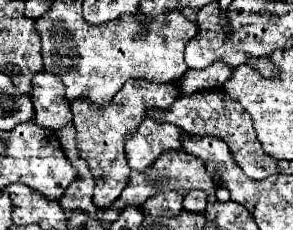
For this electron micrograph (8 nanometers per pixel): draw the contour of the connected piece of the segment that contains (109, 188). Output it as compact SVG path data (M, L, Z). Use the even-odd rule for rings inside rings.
M128 80L124 88L112 98L108 106L92 106L92 102L78 98L72 104L74 114L74 126L76 126L76 142L80 156L88 162L88 168L96 180L94 188L94 206L108 208L112 202L120 196L120 192L126 188L130 180L130 166L126 162L124 154L124 142L130 132L136 132L140 122L144 120L144 114L152 106L170 106L180 96L180 90L176 84L154 84L146 80Z

